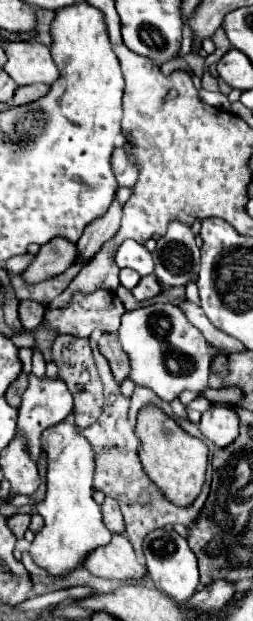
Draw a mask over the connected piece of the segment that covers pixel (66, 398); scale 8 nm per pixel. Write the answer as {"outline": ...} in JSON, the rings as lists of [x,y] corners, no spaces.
{"outline":[[[28,376],[28,388],[22,396],[22,406],[18,408],[18,430],[26,434],[28,438],[28,452],[32,456],[32,460],[38,460],[38,456],[42,454],[40,448],[40,432],[48,426],[54,426],[58,422],[62,422],[70,412],[72,412],[72,394],[66,386],[64,380],[60,380],[60,376],[56,378],[48,378],[48,376]]]}

